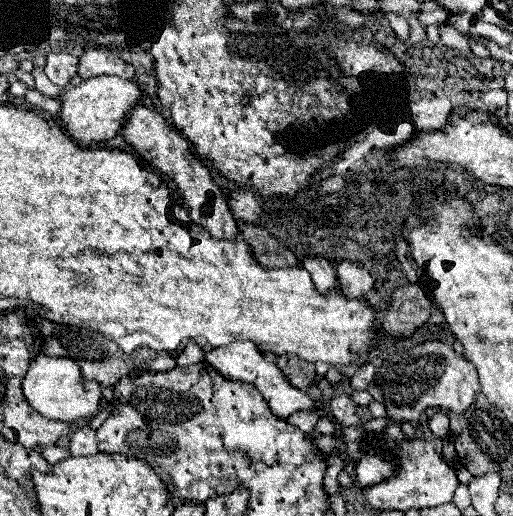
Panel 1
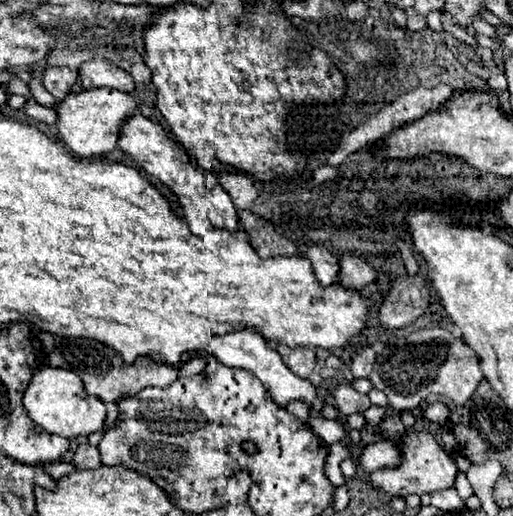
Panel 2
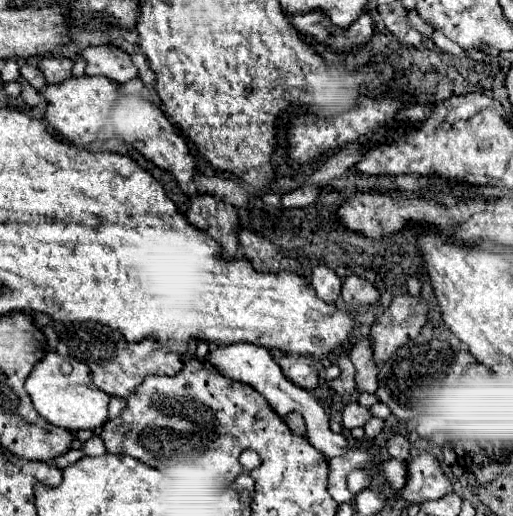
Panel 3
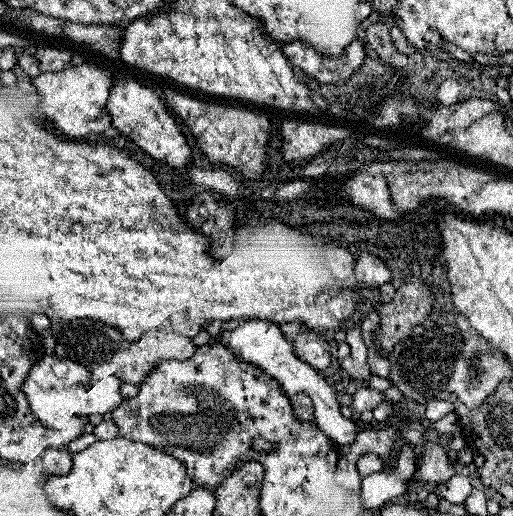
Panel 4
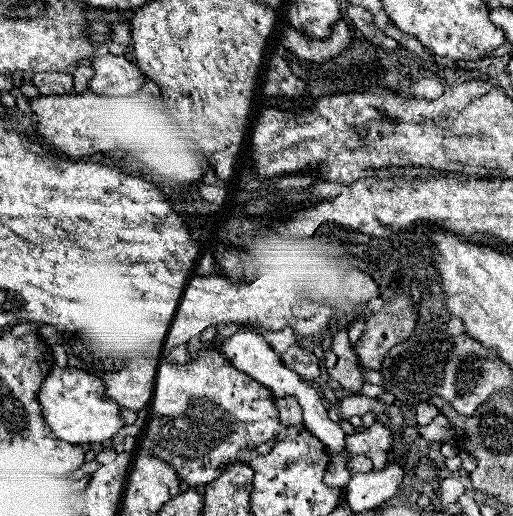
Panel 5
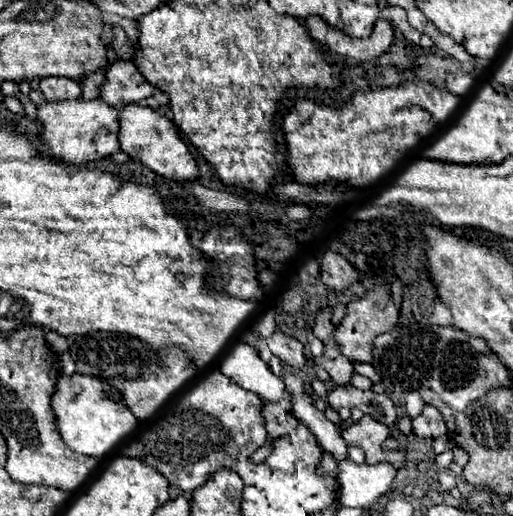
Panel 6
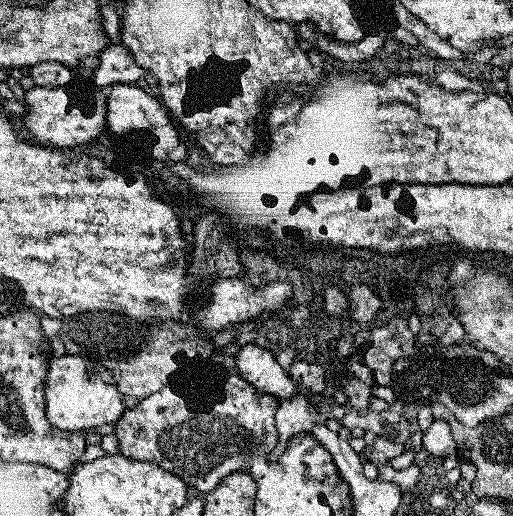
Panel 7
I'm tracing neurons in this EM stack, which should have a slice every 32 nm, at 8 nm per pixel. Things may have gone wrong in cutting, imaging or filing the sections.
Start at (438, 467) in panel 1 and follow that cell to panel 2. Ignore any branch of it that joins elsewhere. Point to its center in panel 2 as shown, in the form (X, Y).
(426, 468)

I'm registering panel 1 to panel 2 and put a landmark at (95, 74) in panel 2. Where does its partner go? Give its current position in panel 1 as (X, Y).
(95, 62)

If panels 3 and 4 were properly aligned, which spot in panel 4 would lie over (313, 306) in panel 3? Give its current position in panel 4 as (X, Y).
(325, 281)

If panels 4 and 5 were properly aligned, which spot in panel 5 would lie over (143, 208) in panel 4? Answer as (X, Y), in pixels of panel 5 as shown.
(154, 225)

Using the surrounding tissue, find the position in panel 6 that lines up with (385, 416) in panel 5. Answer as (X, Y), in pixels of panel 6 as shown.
(375, 408)

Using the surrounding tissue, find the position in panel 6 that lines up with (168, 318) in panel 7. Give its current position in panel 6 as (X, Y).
(183, 339)

